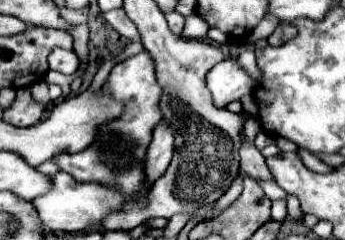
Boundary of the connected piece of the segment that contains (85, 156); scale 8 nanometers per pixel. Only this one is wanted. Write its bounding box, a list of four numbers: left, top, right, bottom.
[51,51,163,195]

